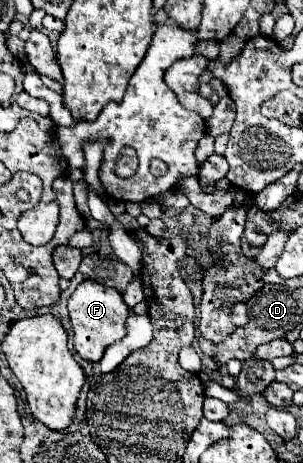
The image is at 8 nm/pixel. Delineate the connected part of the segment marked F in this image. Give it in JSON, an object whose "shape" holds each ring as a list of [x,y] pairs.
{"shape":[[[83,280],[69,298],[69,320],[73,324],[73,334],[75,334],[73,344],[77,354],[87,362],[99,362],[103,358],[105,348],[125,336],[127,316],[129,316],[129,308],[125,306],[121,294],[115,288],[107,288],[97,282]]]}

